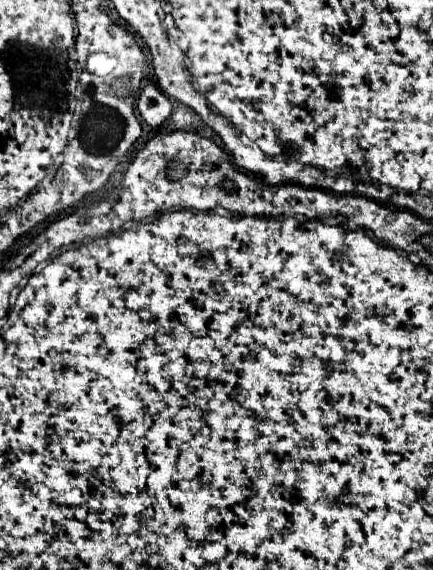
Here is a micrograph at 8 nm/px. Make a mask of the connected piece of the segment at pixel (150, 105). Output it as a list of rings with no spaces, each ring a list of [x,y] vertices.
[[[148,85],[138,99],[138,111],[140,117],[150,125],[150,127],[158,127],[162,121],[168,119],[170,115],[170,99],[156,87],[156,85]]]

